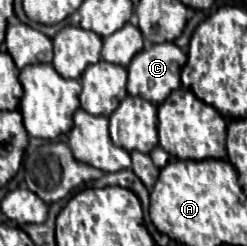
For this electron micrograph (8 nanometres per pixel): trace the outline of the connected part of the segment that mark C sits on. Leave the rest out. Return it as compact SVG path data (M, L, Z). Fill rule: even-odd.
M174 42L152 44L150 48L138 52L126 68L128 70L128 94L140 96L154 104L162 104L172 90L180 88L180 70L184 64L186 64L186 54Z

